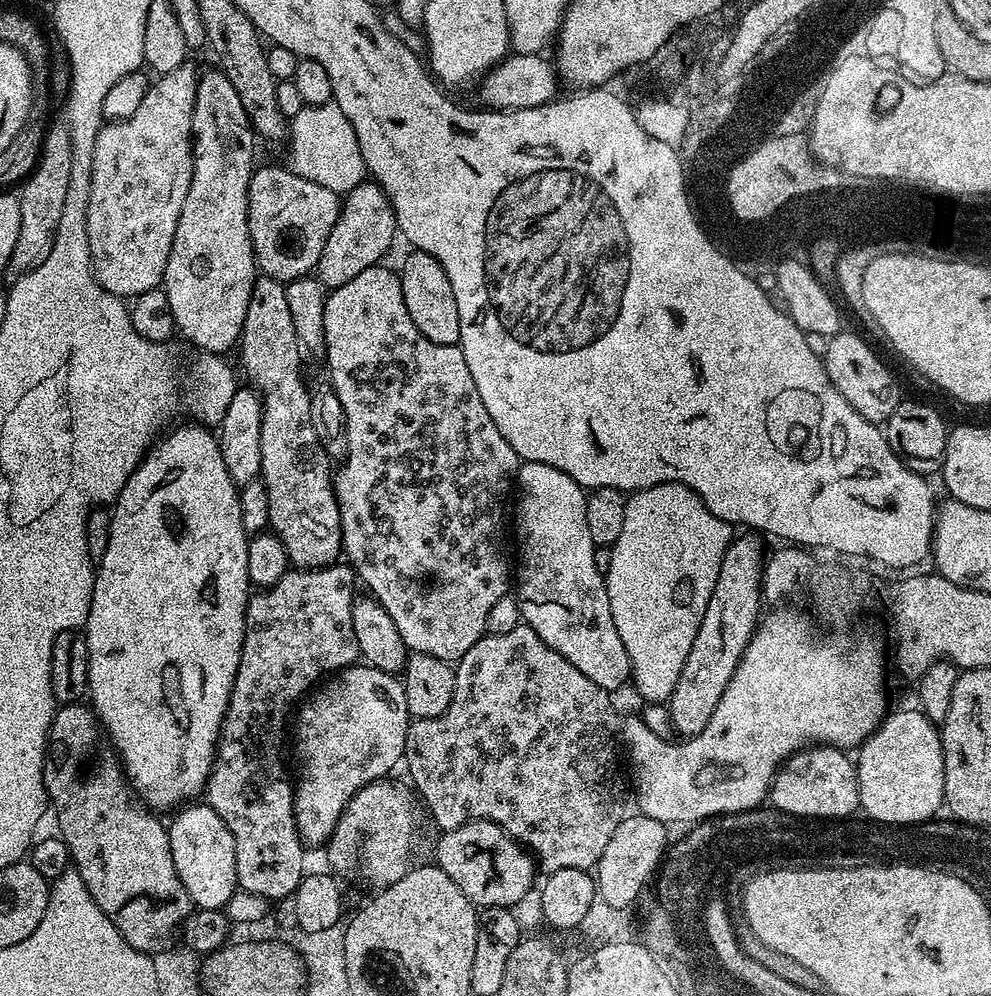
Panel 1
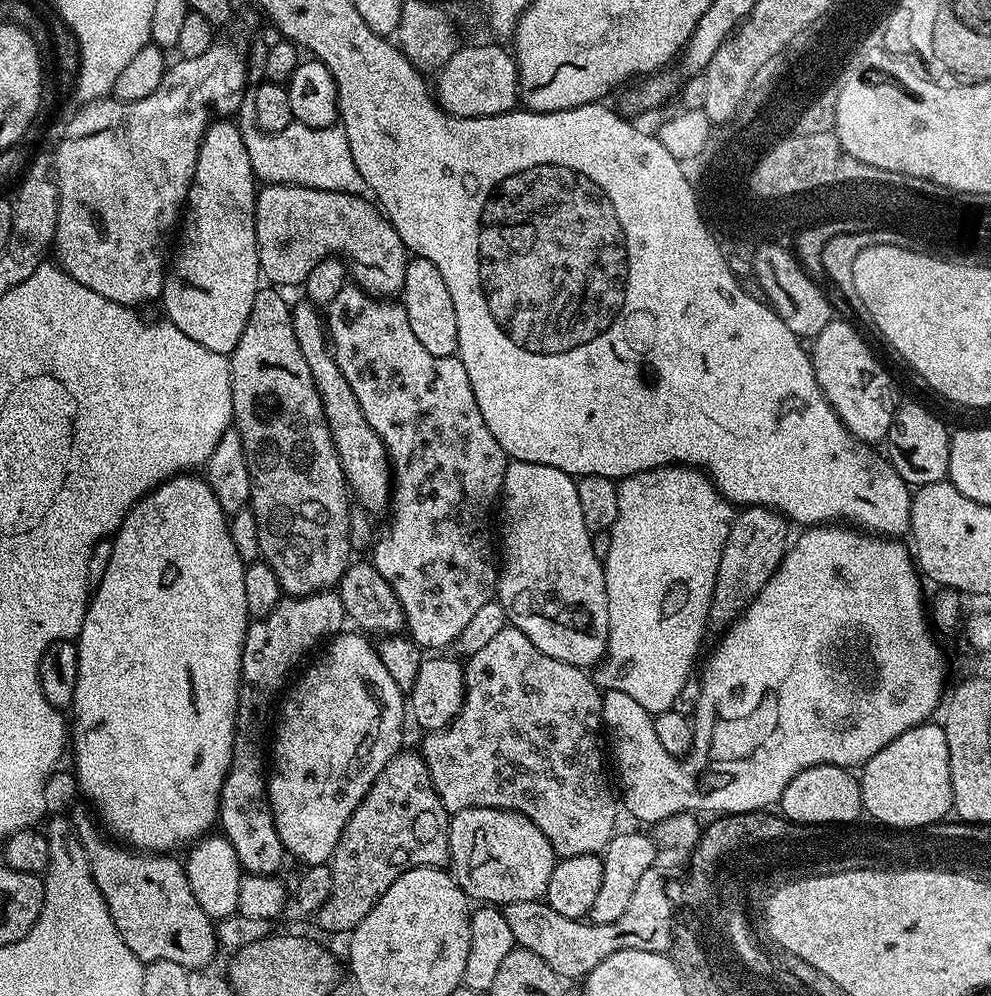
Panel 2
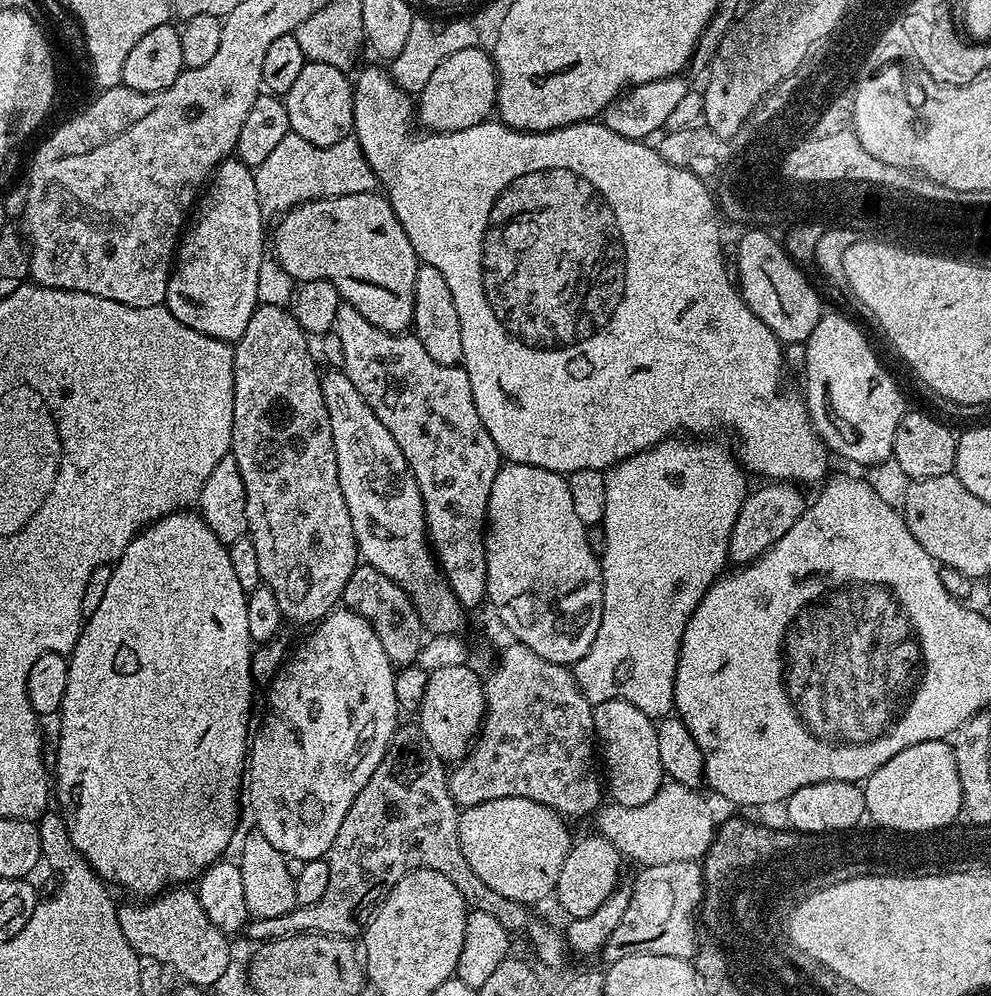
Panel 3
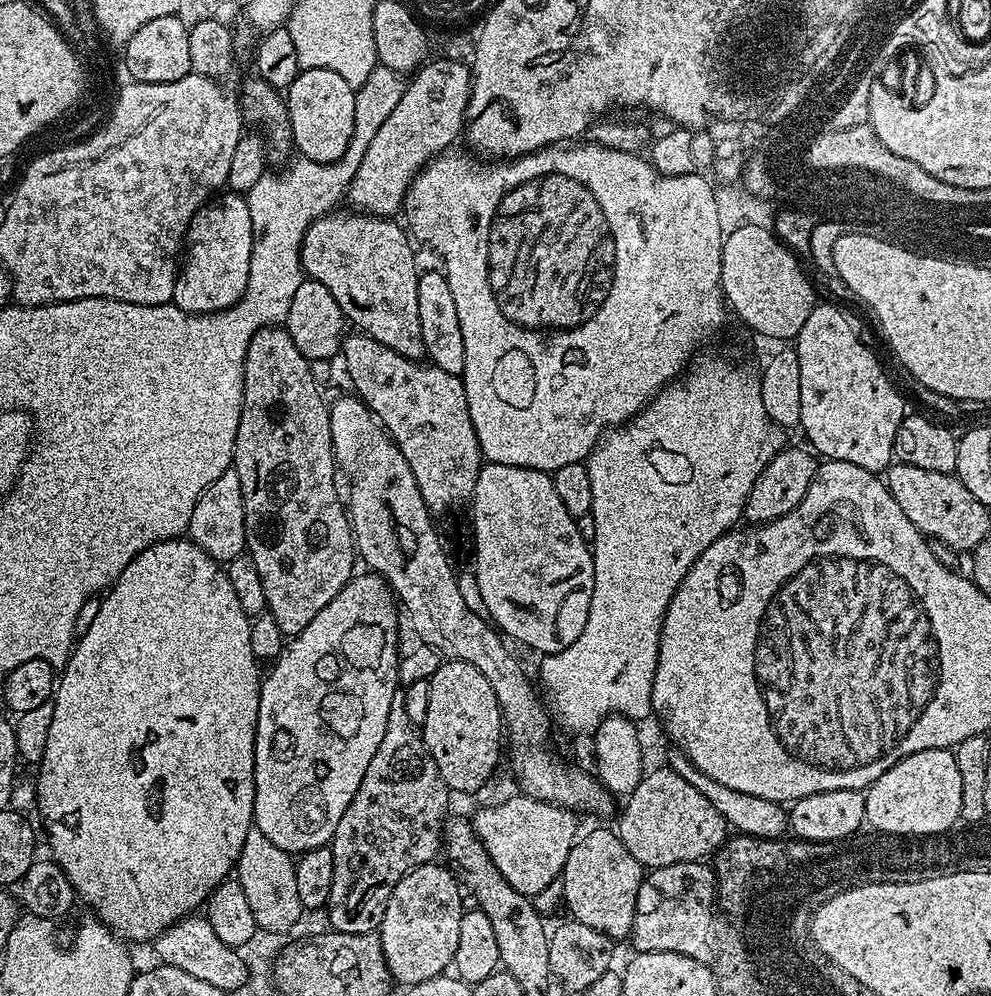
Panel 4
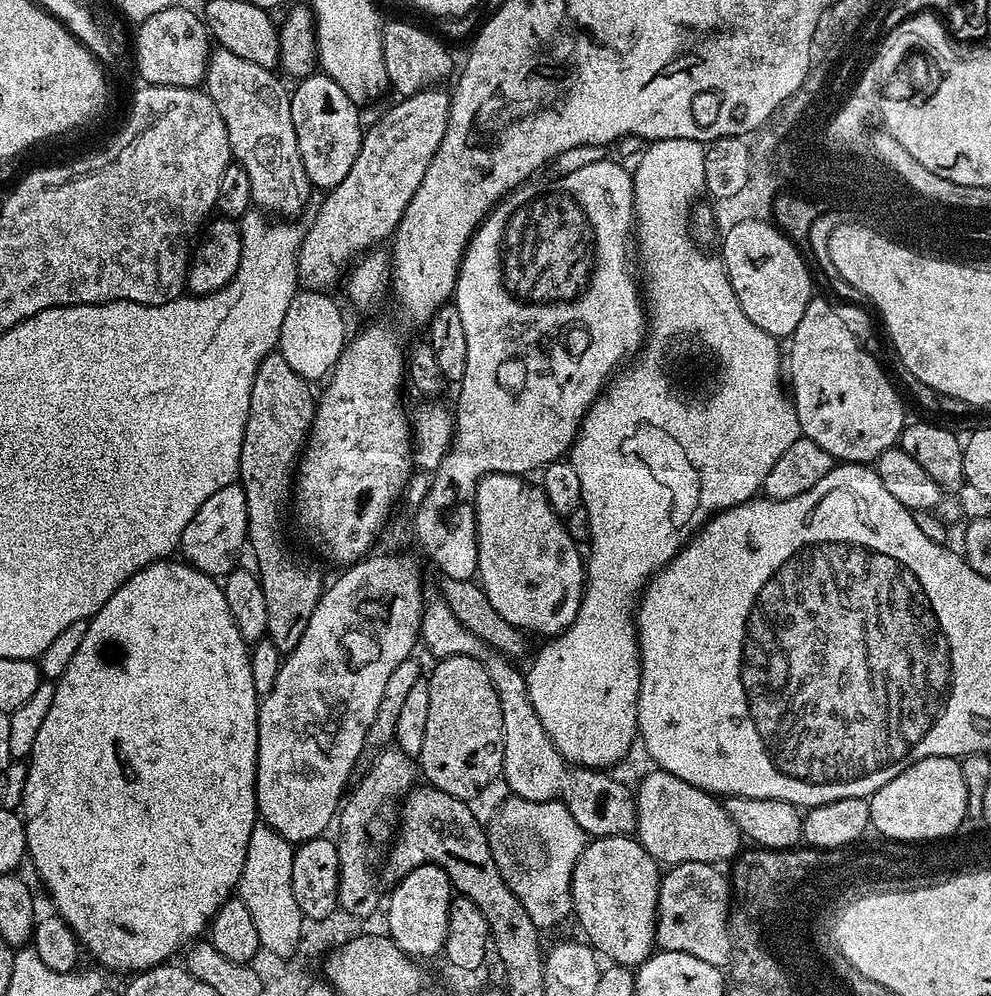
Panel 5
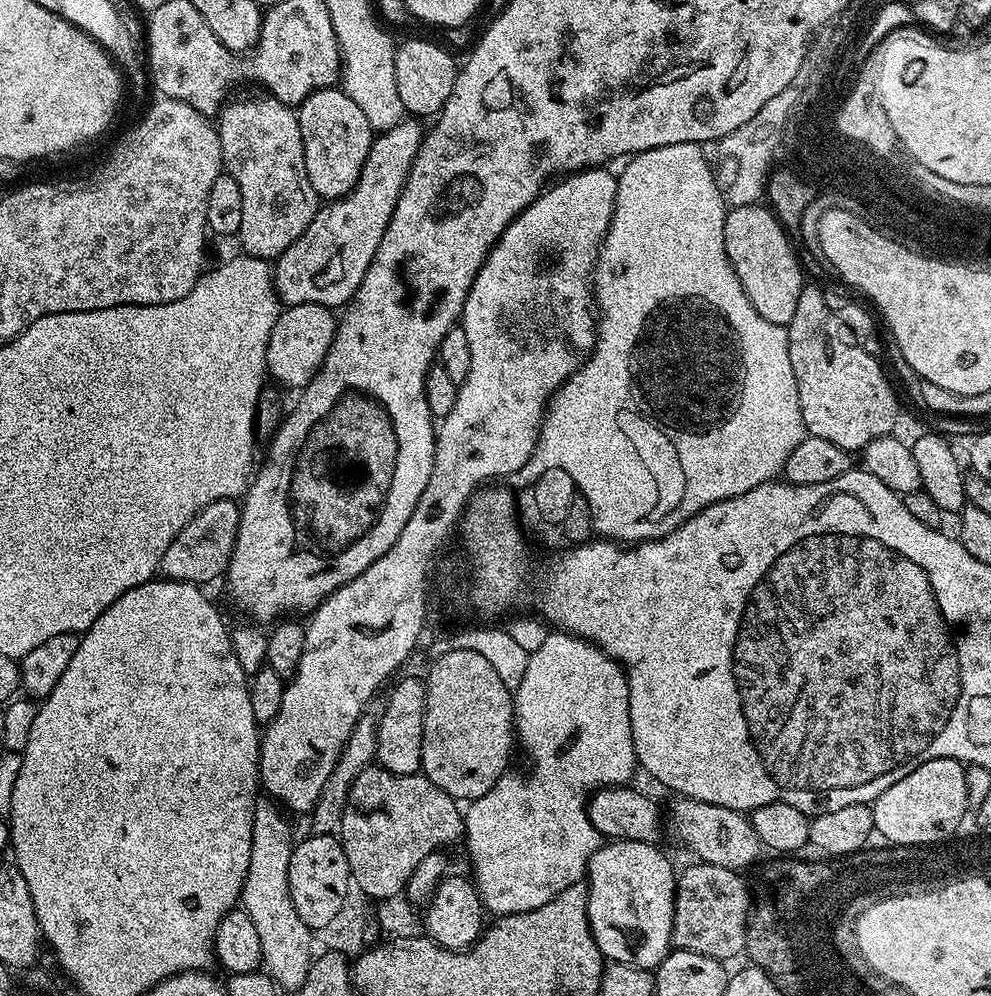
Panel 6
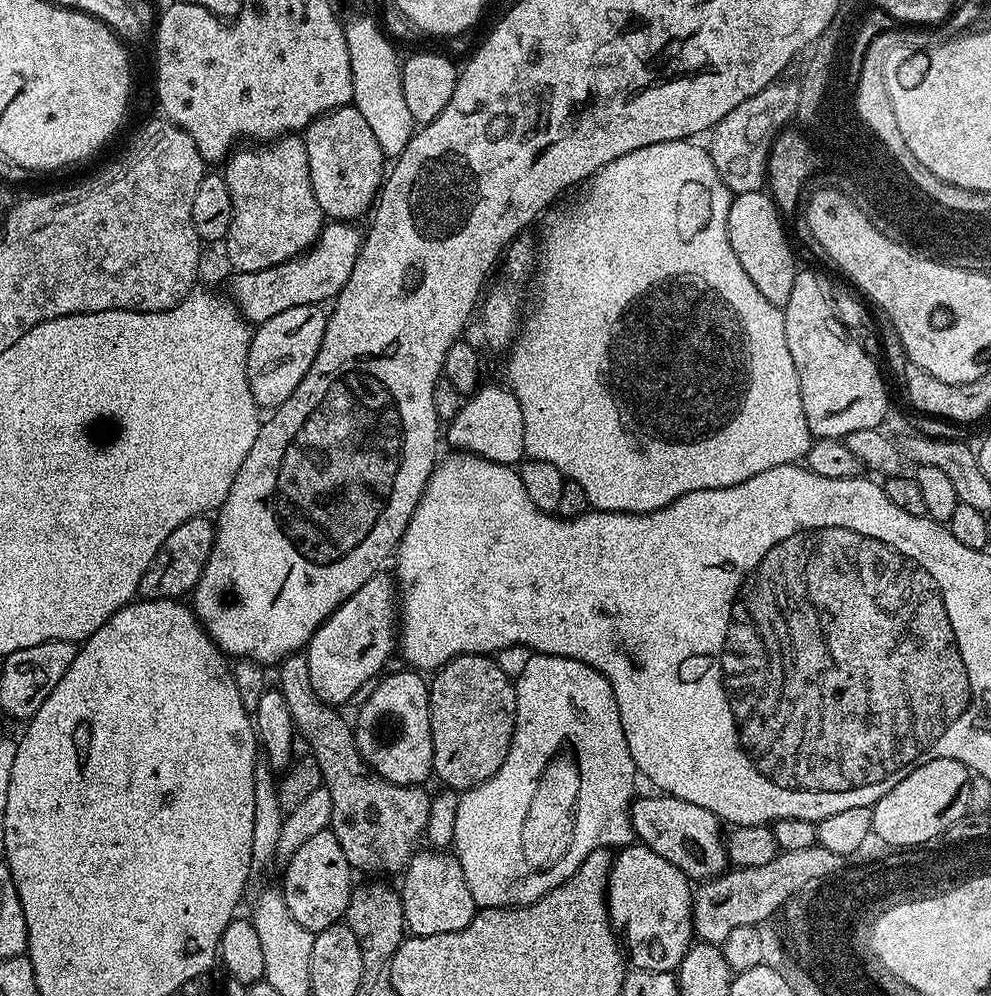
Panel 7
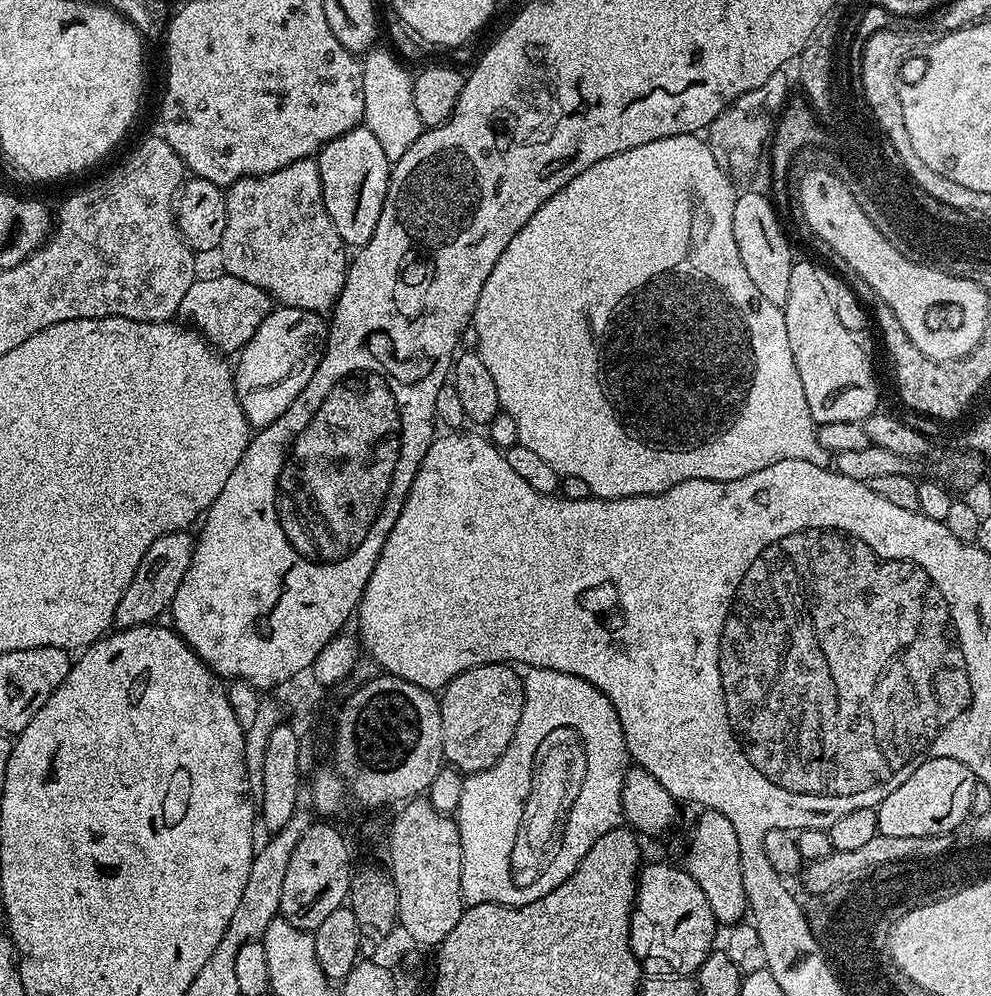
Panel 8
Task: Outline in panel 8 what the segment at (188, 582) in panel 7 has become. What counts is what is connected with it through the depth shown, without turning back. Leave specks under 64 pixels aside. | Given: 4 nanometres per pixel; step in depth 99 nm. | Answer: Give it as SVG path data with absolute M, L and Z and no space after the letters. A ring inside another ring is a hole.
M181 530L162 534L146 550L142 562L138 562L138 570L134 570L134 578L130 586L126 586L126 594L118 601L118 610L114 610L114 624L117 629L133 628L139 624L150 624L161 619L160 615L167 613L174 602L174 594L178 594L178 586L182 586L182 578L186 578L186 570L190 570L190 558L194 554L194 536L191 531Z

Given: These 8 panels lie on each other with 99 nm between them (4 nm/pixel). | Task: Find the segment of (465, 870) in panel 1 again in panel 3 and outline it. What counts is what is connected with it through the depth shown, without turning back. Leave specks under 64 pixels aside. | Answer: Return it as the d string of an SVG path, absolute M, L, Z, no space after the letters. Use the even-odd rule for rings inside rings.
M494 798L490 802L475 804L463 809L458 822L458 838L462 846L462 854L466 854L466 862L490 890L502 894L502 898L510 898L514 902L522 902L536 906L539 900L553 895L554 881L562 870L562 862L572 849L574 836L568 833L565 817L553 808L542 806L538 802L530 802L530 798Z

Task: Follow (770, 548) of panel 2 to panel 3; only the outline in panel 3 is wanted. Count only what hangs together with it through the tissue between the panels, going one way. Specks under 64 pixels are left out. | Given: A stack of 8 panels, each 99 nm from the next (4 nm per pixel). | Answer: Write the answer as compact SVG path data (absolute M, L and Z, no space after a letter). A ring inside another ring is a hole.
M764 482L761 488L753 487L738 510L734 530L728 543L728 559L733 565L743 566L757 560L764 551L772 546L804 512L806 499L799 487L792 482Z

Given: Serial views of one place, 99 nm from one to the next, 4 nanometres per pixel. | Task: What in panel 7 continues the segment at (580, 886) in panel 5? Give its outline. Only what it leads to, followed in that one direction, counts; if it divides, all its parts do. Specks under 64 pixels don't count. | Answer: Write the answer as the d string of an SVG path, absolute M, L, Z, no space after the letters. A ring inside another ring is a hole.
M633 842L627 848L615 853L612 869L608 875L608 916L617 933L622 934L622 944L626 949L629 961L633 960L636 968L645 968L651 972L676 972L682 958L694 943L692 930L692 898L693 885L674 862L666 862L662 854L654 854L654 850L645 844Z

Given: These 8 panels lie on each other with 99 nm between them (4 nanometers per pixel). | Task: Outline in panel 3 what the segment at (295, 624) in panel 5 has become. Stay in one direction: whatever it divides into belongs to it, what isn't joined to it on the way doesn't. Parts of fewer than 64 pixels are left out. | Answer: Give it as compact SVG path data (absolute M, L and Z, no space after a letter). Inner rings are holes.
M257 304L242 338L235 341L232 357L234 358L234 426L232 427L232 446L230 455L238 462L242 474L242 486L246 486L246 522L247 535L254 542L258 554L258 570L263 587L274 590L278 601L278 610L282 610L285 621L293 620L296 624L315 625L324 619L341 603L341 596L346 582L358 565L356 535L350 522L350 510L346 510L346 498L342 498L342 486L338 482L338 462L334 454L334 434L330 430L330 414L326 414L326 402L322 398L320 385L321 373L316 372L316 360L308 349L309 333L305 332L298 318L283 304Z

